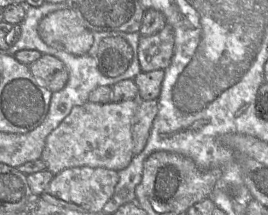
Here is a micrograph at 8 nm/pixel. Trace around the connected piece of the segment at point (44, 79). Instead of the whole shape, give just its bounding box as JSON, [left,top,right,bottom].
[29,54,69,93]

